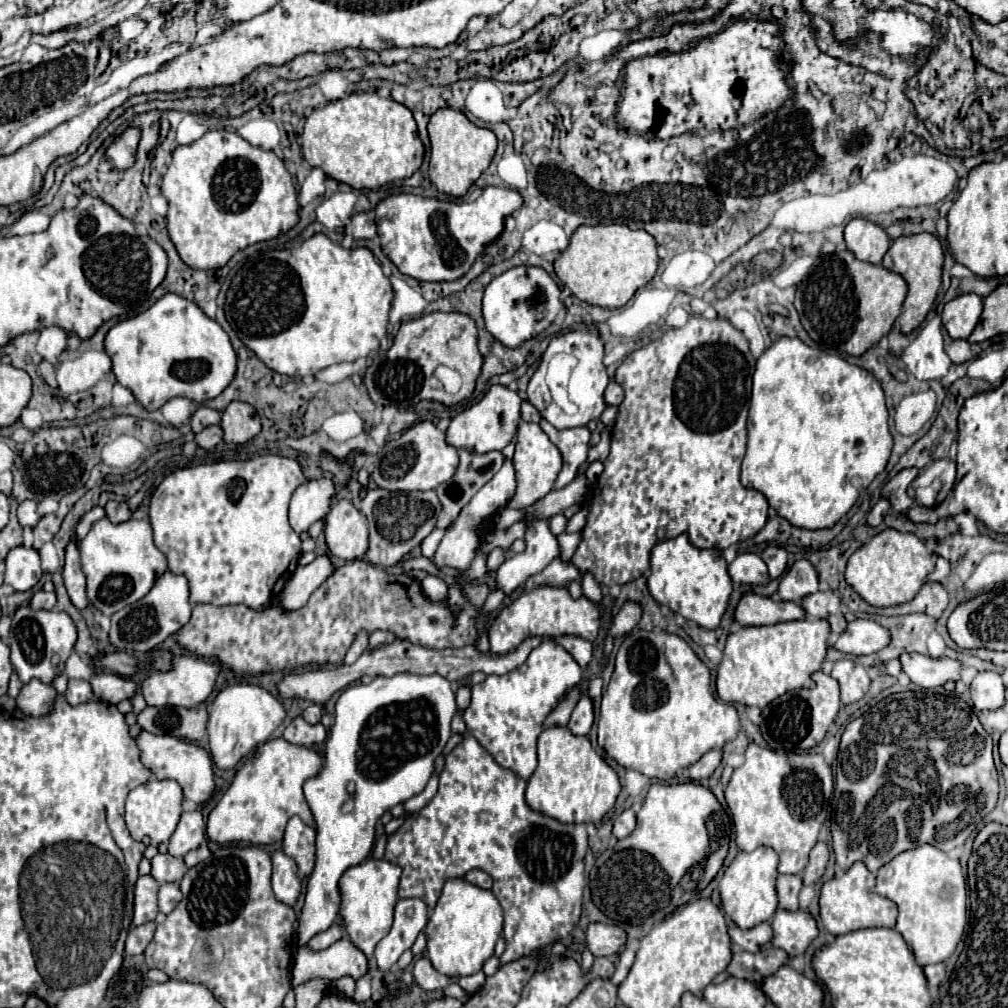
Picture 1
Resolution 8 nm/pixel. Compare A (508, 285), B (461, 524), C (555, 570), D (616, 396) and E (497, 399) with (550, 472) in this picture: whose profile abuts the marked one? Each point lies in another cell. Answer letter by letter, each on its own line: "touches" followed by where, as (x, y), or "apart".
A: apart
B: touches (515, 480)
C: apart
D: apart
E: touches (516, 429)

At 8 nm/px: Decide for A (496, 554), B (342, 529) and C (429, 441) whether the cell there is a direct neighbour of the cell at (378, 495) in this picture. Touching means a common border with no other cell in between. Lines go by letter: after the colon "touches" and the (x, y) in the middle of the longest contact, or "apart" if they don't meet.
A: apart
B: touches (367, 530)
C: touches (401, 490)

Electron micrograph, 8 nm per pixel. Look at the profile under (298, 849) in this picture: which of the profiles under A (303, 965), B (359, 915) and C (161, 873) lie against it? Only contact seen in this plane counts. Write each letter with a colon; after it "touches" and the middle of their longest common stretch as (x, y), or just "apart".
A: apart
B: apart
C: apart

